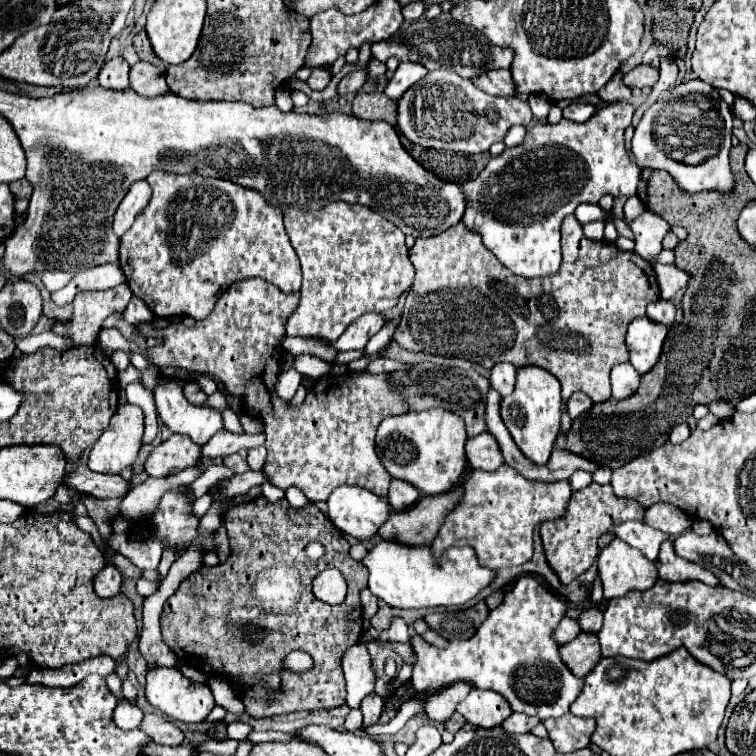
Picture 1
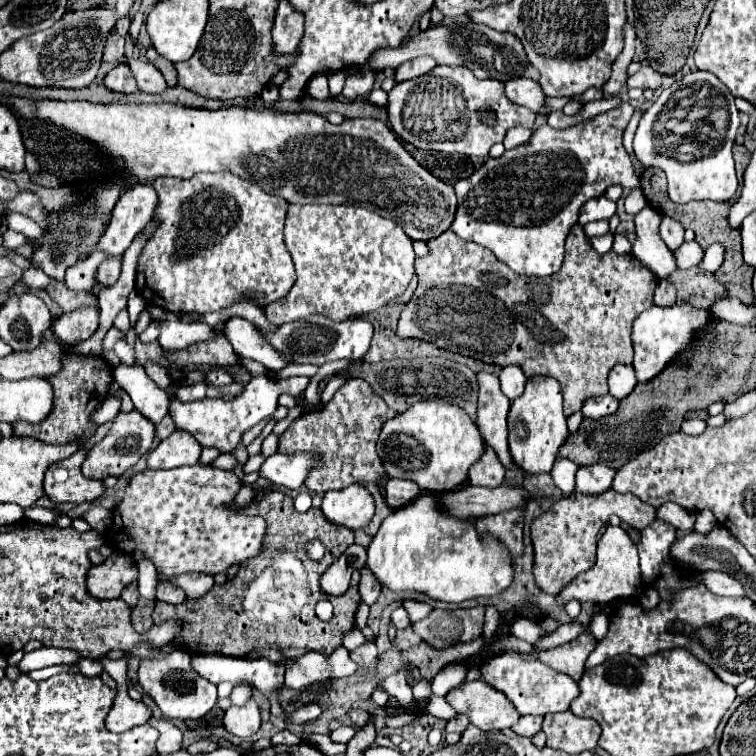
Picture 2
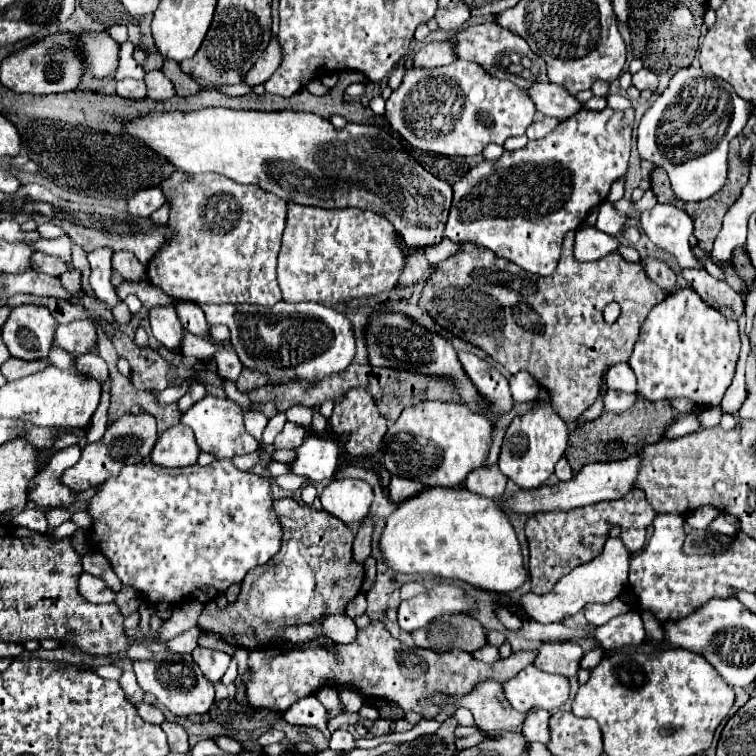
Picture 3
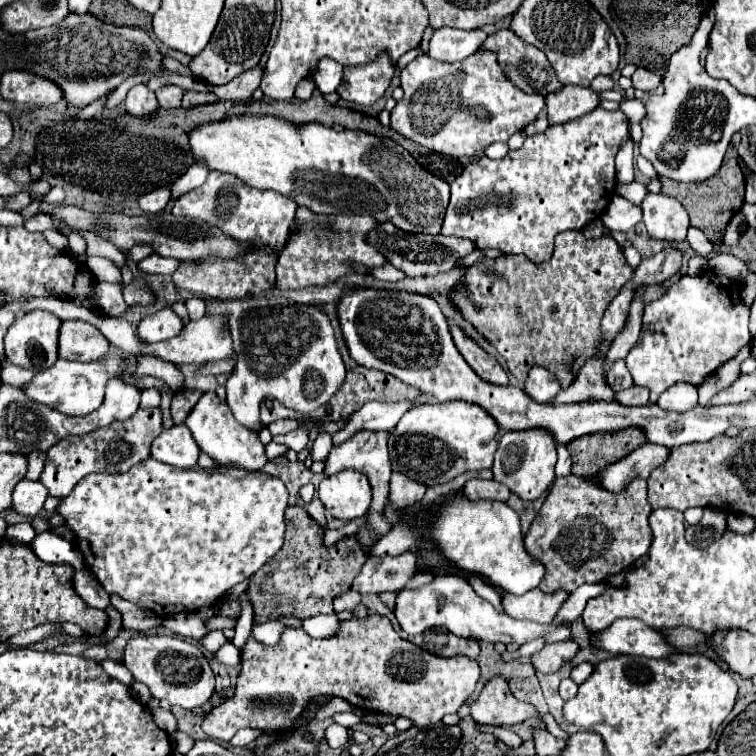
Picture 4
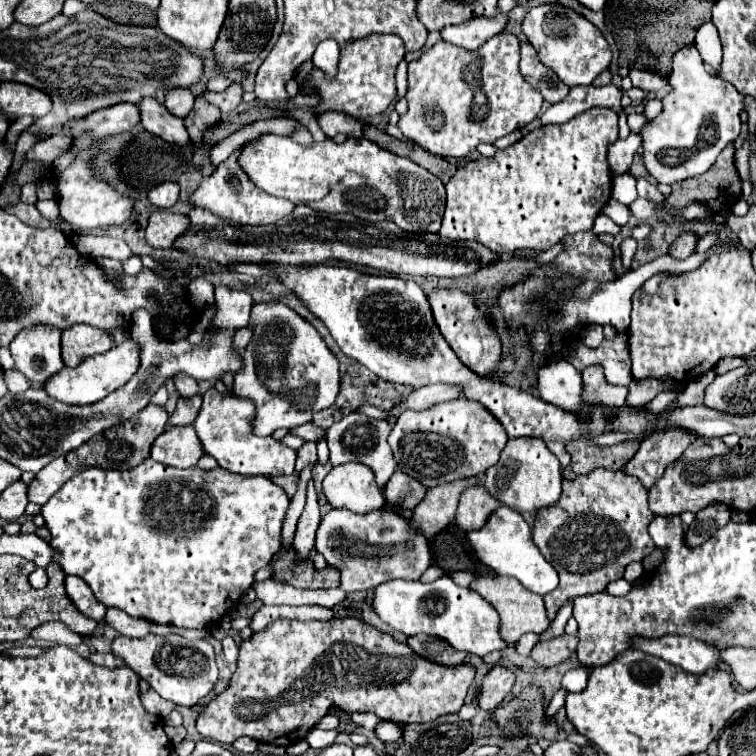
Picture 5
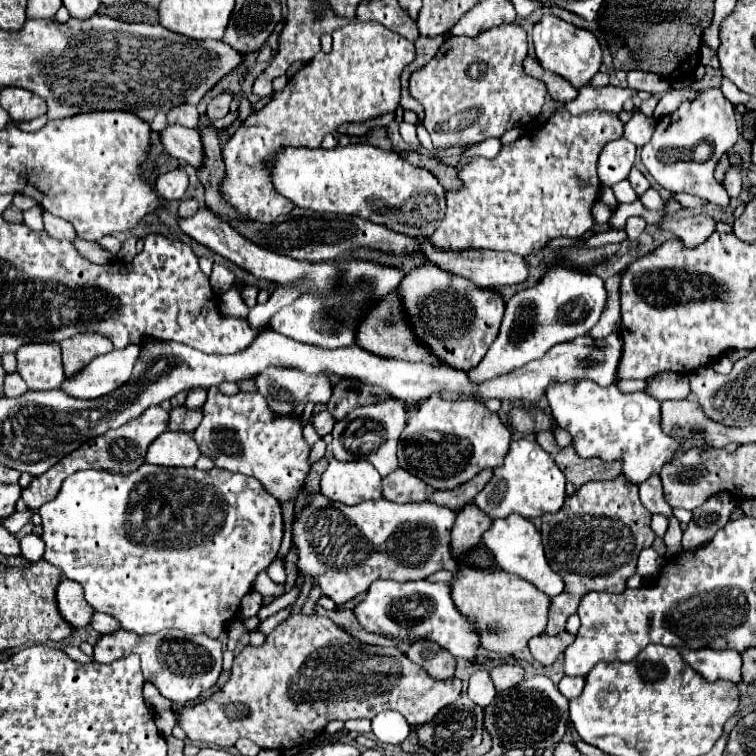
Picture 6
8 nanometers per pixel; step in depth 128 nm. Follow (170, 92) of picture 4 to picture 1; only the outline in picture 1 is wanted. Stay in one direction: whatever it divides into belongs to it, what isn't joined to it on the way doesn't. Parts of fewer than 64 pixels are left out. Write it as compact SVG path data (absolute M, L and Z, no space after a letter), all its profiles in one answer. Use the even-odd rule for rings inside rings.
M136 62L130 68L130 88L134 88L140 96L158 96L166 94L168 86L164 80L164 70L152 66L150 62Z

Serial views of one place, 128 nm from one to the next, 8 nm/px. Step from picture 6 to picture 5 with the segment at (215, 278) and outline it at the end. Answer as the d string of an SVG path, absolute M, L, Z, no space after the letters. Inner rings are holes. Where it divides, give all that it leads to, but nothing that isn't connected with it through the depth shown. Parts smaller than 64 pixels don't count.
M216 286L216 312L212 318L212 332L224 332L224 330L238 330L240 326L244 328L250 318L250 308L252 308L252 298L246 292L240 290L228 290L222 286Z

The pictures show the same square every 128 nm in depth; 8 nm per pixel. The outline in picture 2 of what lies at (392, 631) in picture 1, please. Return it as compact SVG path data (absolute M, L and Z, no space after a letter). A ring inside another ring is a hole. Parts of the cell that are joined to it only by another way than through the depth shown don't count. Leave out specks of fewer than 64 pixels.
M402 606L392 612L392 622L394 622L394 628L396 628L396 630L404 630L406 626L410 626L408 614L406 614L406 610L404 610Z

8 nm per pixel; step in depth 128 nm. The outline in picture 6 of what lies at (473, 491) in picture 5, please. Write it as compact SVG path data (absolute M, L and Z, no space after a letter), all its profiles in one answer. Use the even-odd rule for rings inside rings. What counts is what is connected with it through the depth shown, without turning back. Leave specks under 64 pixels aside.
M468 502L462 510L456 514L456 522L452 528L452 552L456 558L460 558L466 550L481 543L482 534L490 528L492 518L484 516L476 504Z

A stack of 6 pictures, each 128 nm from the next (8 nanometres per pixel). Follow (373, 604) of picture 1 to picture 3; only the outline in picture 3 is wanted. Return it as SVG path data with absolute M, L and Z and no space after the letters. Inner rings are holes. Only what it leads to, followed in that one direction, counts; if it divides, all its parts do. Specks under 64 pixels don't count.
M370 556L364 562L364 584L362 584L362 592L368 594L374 588L374 582L376 582L376 560Z

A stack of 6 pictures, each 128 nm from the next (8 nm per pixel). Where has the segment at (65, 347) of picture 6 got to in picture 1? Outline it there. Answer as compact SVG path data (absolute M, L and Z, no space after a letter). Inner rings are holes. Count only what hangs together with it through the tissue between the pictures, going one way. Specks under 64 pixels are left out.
M120 284L120 288L110 288L104 292L80 292L80 296L76 296L72 302L74 314L68 326L72 342L76 346L94 344L102 322L112 314L120 314L130 296L132 292L128 284Z

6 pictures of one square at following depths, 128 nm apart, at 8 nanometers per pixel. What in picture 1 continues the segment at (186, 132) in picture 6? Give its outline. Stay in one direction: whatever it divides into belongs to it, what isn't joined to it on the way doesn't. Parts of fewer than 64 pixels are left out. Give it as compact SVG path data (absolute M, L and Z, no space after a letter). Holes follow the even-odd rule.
M122 56L112 58L100 70L98 84L104 86L104 88L112 88L112 90L128 88L128 70L130 70L130 66Z

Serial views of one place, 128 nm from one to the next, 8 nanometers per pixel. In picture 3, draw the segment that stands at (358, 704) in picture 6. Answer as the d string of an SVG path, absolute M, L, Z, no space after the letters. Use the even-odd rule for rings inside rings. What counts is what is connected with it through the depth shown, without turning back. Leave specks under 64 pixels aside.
M372 622L368 628L358 630L358 636L352 644L338 644L338 652L340 658L334 660L334 656L324 650L324 648L308 648L308 650L288 650L282 654L276 654L272 660L264 660L264 652L262 650L254 650L248 652L248 660L250 660L250 678L246 680L246 696L248 702L254 708L268 708L274 712L284 712L286 708L290 708L294 702L298 702L300 698L310 696L312 692L316 692L318 688L330 684L330 686L354 686L356 690L360 690L360 694L364 696L374 696L374 698L386 698L394 704L398 704L404 712L408 710L416 710L422 712L422 716L426 720L434 718L438 708L432 704L430 694L432 692L444 692L448 696L462 696L466 692L470 692L478 682L484 682L488 678L504 682L510 680L512 676L516 676L524 666L534 664L536 660L536 652L538 650L520 650L520 652L512 652L508 658L498 660L494 664L484 664L484 662L476 662L472 660L470 652L464 650L450 650L450 652L434 652L434 650L426 650L426 648L418 648L418 646L406 646L404 642L392 638L388 634L388 630L384 628L382 622Z

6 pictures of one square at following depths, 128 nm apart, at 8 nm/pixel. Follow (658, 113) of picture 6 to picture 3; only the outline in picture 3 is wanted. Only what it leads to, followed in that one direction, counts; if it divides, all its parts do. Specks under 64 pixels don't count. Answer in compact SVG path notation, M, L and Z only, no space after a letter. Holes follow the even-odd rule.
M610 94L606 100L608 100L608 106L612 110L628 110L628 108L632 108L630 100L626 96L622 96L622 94Z

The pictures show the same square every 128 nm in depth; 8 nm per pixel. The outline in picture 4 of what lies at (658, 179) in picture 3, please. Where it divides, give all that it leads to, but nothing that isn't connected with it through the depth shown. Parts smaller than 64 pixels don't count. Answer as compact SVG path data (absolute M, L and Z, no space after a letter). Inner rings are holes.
M736 134L730 140L722 168L716 172L716 176L712 176L710 180L706 180L702 184L684 184L684 182L676 182L676 180L664 180L664 176L660 176L662 194L676 198L686 208L686 212L690 214L692 226L700 228L706 234L706 238L714 244L714 248L720 248L728 222L744 204L744 180L746 178L738 164L738 142L740 142L740 136Z

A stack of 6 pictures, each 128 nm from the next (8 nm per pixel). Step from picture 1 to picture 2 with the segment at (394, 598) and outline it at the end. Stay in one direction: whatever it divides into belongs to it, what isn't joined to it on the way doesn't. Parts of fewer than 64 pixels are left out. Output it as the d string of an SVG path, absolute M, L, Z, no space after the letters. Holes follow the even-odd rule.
M422 494L412 504L392 512L368 546L366 568L380 586L392 592L420 592L432 600L464 602L494 596L512 582L512 558L508 550L486 538L480 542L468 520L440 516L438 496Z

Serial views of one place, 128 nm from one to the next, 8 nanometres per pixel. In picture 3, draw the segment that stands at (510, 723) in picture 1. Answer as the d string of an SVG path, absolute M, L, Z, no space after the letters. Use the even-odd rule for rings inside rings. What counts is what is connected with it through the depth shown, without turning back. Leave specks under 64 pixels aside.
M536 710L526 716L526 722L522 724L522 734L528 742L542 742L546 744L550 740L548 732L548 718L550 714L546 710Z

